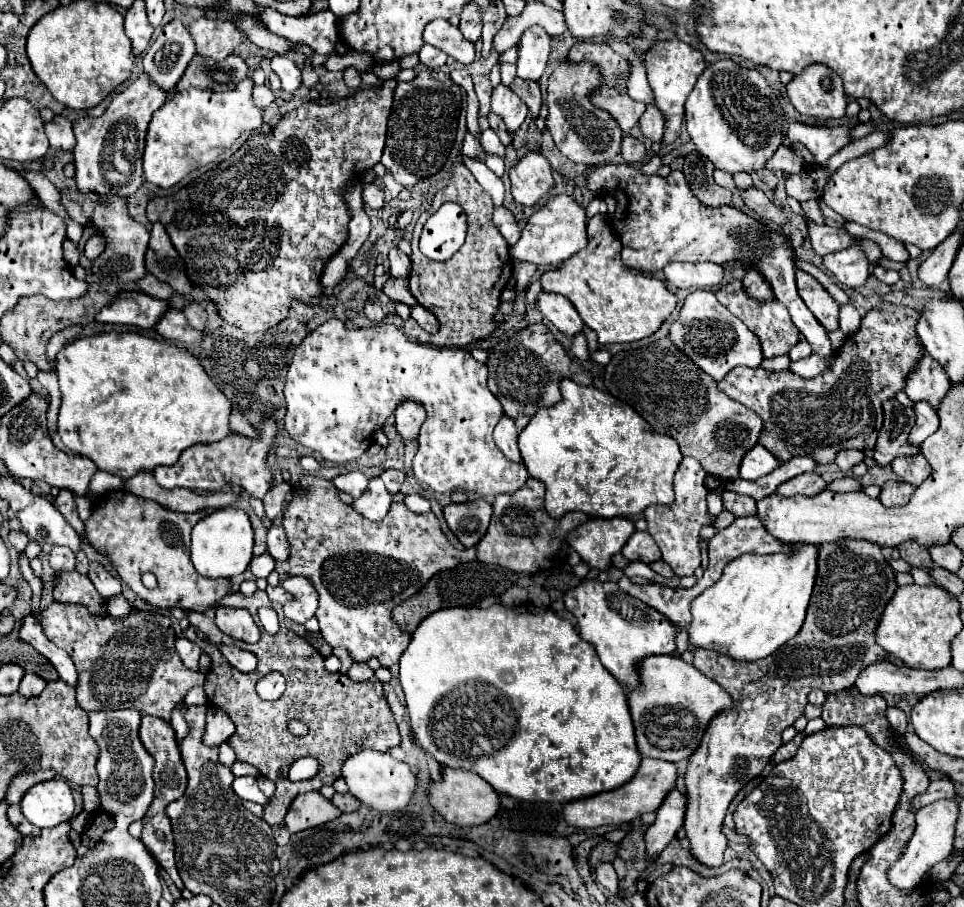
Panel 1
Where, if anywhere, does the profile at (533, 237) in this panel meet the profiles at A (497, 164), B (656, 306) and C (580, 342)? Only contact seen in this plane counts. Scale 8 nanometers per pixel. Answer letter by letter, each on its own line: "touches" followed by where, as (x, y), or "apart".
A: apart
B: touches (581, 248)
C: apart

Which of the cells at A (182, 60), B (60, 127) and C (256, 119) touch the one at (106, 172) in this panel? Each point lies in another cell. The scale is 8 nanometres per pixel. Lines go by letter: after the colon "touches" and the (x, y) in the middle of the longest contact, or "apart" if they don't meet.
A: touches (154, 83)
B: touches (74, 136)
C: touches (145, 137)

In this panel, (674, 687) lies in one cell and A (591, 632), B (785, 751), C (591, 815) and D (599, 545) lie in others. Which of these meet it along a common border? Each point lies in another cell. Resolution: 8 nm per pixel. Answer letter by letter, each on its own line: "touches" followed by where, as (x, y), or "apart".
A: touches (642, 662)
B: apart
C: touches (659, 758)
D: apart

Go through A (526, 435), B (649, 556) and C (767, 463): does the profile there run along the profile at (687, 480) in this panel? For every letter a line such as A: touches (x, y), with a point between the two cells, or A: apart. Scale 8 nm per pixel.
A: touches (673, 490)
B: touches (656, 544)
C: apart

